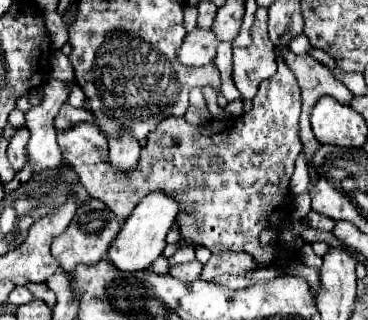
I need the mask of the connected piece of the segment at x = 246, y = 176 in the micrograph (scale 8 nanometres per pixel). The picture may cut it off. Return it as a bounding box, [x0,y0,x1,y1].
[57,58,301,266]

